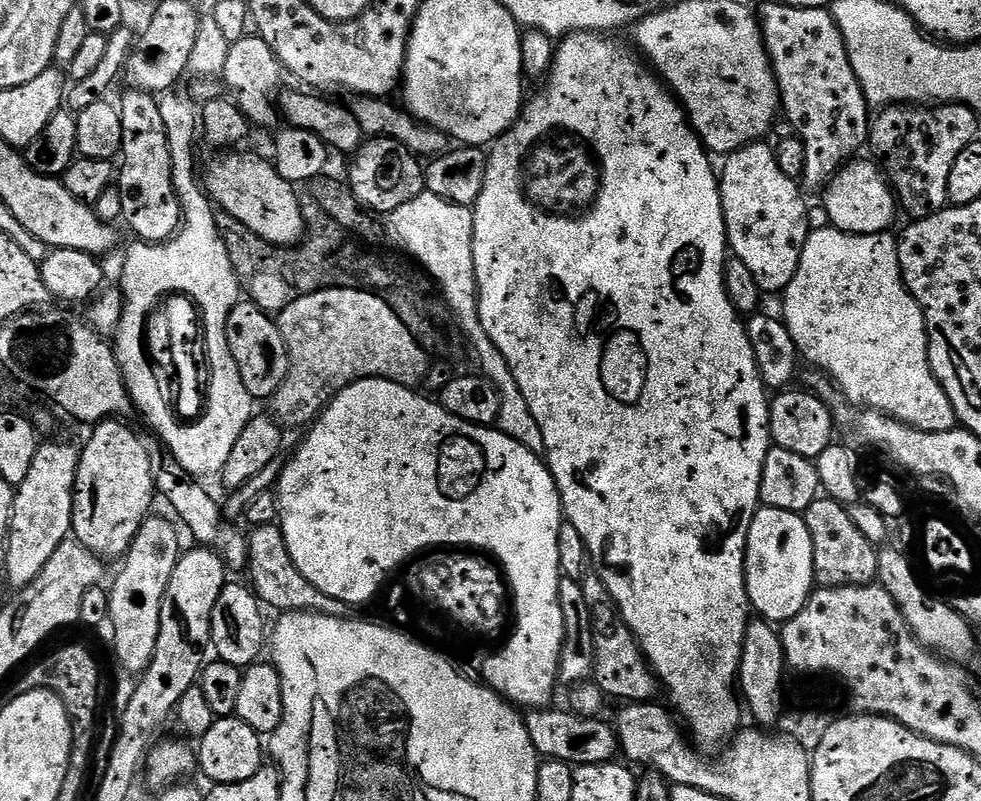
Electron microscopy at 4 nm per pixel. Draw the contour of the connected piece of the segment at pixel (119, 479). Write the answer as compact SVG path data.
M120 418L102 420L91 429L92 437L80 448L80 461L76 475L74 490L74 506L72 507L71 535L82 546L101 558L108 556L123 557L127 553L132 539L138 534L144 517L149 515L152 496L156 492L154 479L154 463L144 440Z

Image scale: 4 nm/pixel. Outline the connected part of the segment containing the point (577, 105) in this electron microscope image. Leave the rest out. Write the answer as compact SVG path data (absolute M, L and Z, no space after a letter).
M598 32L567 33L559 41L556 56L552 59L552 69L549 70L546 83L543 85L545 88L533 100L531 97L525 103L520 110L519 118L515 120L512 127L503 132L491 145L486 156L480 193L476 195L476 203L472 208L472 249L474 250L474 270L476 271L476 295L480 297L480 321L482 326L486 330L486 334L494 342L494 346L498 346L502 358L506 358L506 362L514 374L514 382L518 382L526 402L530 402L530 414L534 414L534 419L538 421L538 430L542 430L546 463L552 471L554 482L558 486L560 505L564 507L565 521L572 524L574 530L578 530L578 534L582 534L582 542L588 547L589 557L595 563L596 560L600 563L598 575L604 583L605 590L607 590L612 603L615 604L620 617L626 622L628 629L635 634L637 642L640 643L640 648L644 651L644 657L648 659L648 664L655 672L656 679L662 685L663 691L665 688L672 695L673 705L671 704L671 707L675 709L678 716L678 711L680 711L681 717L679 716L679 719L685 725L688 723L692 727L693 737L691 736L691 739L701 749L716 747L719 749L725 742L731 741L732 737L742 728L742 724L740 724L742 704L738 699L736 687L740 671L740 659L742 658L742 638L746 638L746 626L750 619L748 591L744 581L744 551L748 545L748 531L752 525L752 520L756 516L756 509L761 507L762 466L766 462L768 449L773 447L772 431L768 429L770 396L765 389L763 378L760 377L760 371L754 358L754 350L750 346L745 321L742 319L741 313L736 311L726 294L724 266L730 259L730 249L728 247L728 235L726 234L726 222L722 210L717 169L715 167L712 169L712 164L708 161L710 159L709 153L706 151L703 142L700 141L699 136L692 129L688 114L681 106L680 101L657 79L653 69L643 59L638 58L637 53L631 47L629 48L624 44L615 44L612 38Z

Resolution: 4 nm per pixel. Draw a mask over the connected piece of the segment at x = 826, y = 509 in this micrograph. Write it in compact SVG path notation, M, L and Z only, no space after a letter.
M817 498L802 513L806 522L806 530L810 530L810 538L814 546L815 583L825 588L841 588L843 584L870 584L878 577L878 558L880 552L877 545L871 544L854 526L848 508L836 500Z

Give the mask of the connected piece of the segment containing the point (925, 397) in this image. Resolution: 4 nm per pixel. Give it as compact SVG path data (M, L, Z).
M831 226L822 230L809 231L802 250L802 258L798 262L798 270L782 293L782 299L784 299L782 319L784 325L790 330L790 338L794 338L797 353L803 359L805 356L812 363L809 365L815 366L819 371L831 377L847 400L861 408L871 408L874 412L892 416L912 428L917 428L919 432L950 432L958 424L956 411L946 394L946 390L932 372L932 367L928 361L928 331L924 321L924 311L918 306L918 302L904 284L904 275L900 269L900 259L898 258L898 240L895 235L892 235L891 231L879 232L878 234L850 234Z

